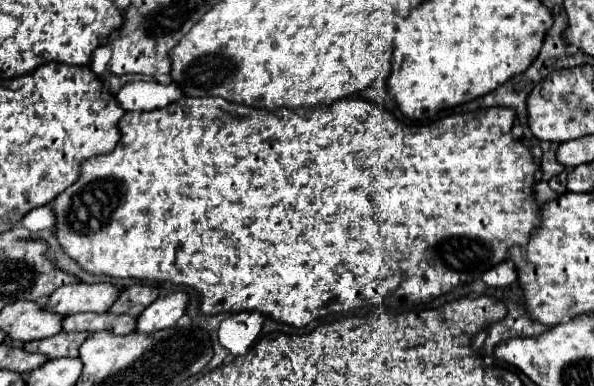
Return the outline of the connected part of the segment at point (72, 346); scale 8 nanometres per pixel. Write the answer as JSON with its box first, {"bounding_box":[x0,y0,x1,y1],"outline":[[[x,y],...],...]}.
{"bounding_box":[23,332,87,358],"outline":[[[59,332],[51,338],[43,338],[43,340],[35,340],[35,342],[27,342],[23,348],[27,352],[35,352],[35,354],[43,354],[47,358],[77,358],[77,350],[83,344],[83,340],[87,338],[87,332],[77,332],[77,334],[67,334],[67,332]]]}

